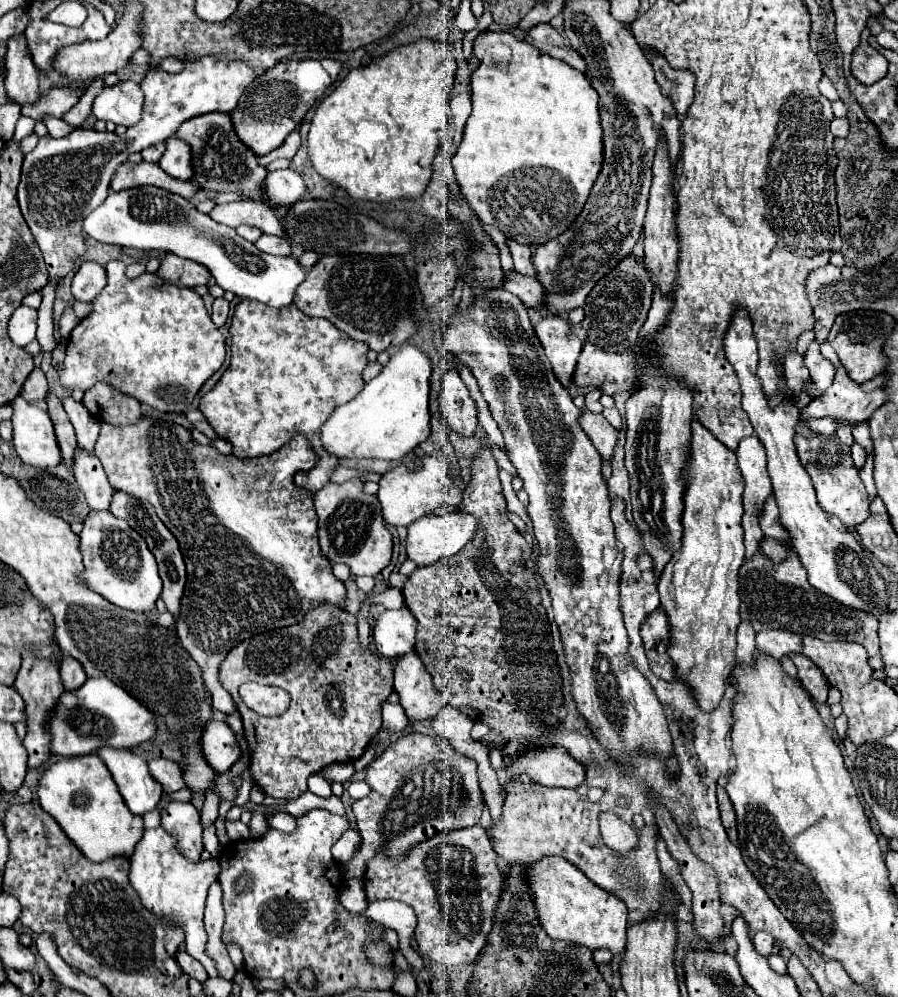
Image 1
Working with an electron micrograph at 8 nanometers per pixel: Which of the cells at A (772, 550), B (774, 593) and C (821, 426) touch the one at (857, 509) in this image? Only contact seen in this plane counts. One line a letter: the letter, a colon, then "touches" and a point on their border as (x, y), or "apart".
A: apart
B: apart
C: touches (826, 434)

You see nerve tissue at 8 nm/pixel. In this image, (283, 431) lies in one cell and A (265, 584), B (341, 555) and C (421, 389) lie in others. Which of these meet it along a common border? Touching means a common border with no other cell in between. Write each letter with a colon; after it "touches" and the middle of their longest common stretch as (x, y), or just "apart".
A: touches (281, 447)
B: touches (321, 488)
C: touches (329, 417)

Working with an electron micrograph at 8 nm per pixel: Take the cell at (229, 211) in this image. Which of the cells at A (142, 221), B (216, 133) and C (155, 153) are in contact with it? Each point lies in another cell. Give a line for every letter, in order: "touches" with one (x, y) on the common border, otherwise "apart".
A: touches (219, 222)
B: touches (255, 201)
C: apart

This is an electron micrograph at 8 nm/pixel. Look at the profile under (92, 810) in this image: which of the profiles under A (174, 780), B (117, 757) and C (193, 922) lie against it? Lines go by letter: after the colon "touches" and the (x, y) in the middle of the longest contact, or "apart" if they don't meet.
A: apart
B: touches (117, 786)
C: touches (137, 843)

